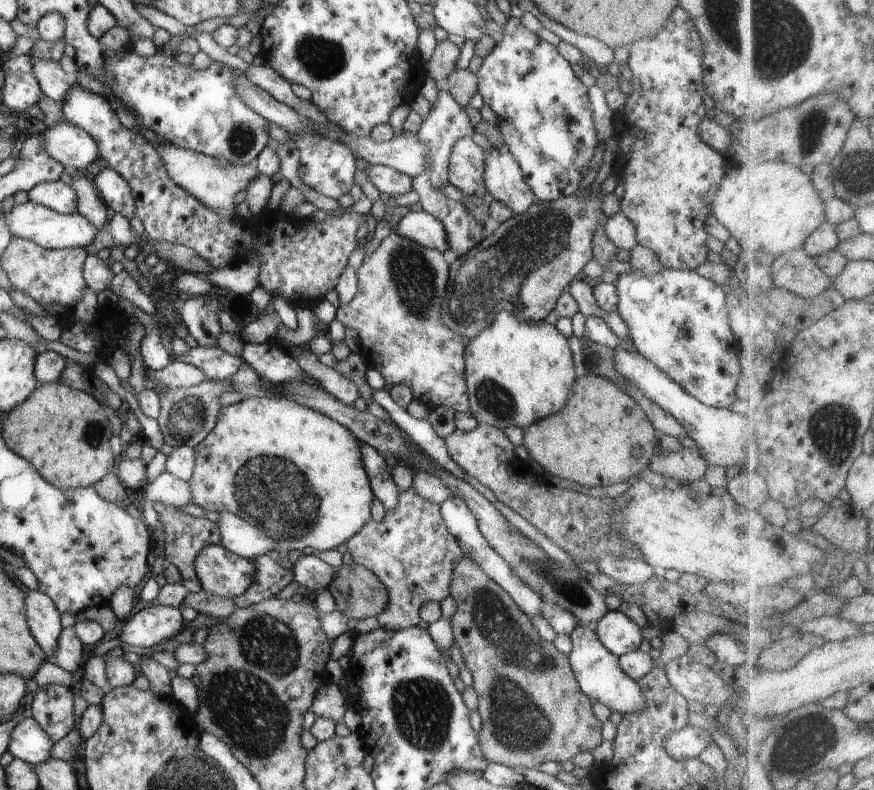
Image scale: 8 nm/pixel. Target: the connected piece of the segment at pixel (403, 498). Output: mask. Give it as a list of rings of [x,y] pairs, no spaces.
[[[412,487],[400,492],[395,511],[386,513],[382,522],[370,519],[348,542],[345,542],[344,547],[350,552],[354,563],[371,570],[387,588],[389,594],[387,607],[376,618],[380,627],[391,631],[399,631],[420,624],[420,607],[428,601],[440,603],[449,595],[454,563],[464,556],[456,539],[448,532],[444,524],[439,505],[424,500]]]

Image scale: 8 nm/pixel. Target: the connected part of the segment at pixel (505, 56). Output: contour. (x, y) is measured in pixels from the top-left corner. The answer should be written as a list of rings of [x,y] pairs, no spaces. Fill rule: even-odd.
[[[509,17],[503,34],[502,41],[488,56],[483,57],[482,67],[476,75],[478,93],[496,112],[500,143],[518,161],[526,184],[532,189],[537,201],[550,202],[561,196],[575,194],[589,171],[590,160],[594,158],[600,143],[594,127],[592,104],[588,99],[589,88],[574,75],[571,64],[558,53],[556,47],[529,31],[518,17]]]

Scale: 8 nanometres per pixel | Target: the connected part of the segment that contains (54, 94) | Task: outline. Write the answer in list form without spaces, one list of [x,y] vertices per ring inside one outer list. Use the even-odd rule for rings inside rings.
[[[31,58],[32,72],[39,82],[43,94],[59,105],[65,101],[66,93],[78,82],[75,73],[66,73],[60,63],[54,59]]]

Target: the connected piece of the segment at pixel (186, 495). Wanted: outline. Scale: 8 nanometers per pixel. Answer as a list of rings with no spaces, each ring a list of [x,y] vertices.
[[[166,470],[152,482],[147,483],[142,490],[144,492],[140,492],[142,499],[138,505],[148,526],[153,528],[153,532],[158,523],[158,513],[154,508],[156,503],[172,505],[176,509],[190,503],[191,486],[189,482],[170,474]]]

